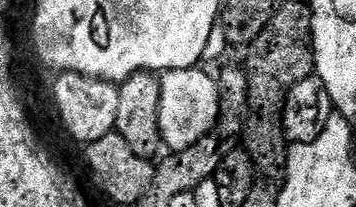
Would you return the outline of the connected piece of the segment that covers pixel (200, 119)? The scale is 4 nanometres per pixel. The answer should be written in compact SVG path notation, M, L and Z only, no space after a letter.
M187 67L181 71L166 71L159 76L161 89L161 105L158 109L158 121L160 122L160 137L163 146L169 152L190 149L204 135L215 128L220 117L220 89L215 78L212 79L201 69Z

